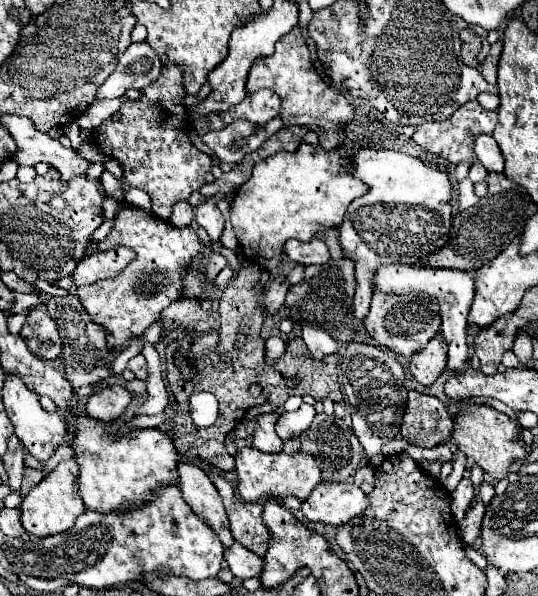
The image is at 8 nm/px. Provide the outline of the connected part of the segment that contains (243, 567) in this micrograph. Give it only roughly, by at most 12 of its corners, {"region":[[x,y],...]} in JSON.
{"region":[[239,542],[225,548],[233,576],[259,576],[263,560]]}

